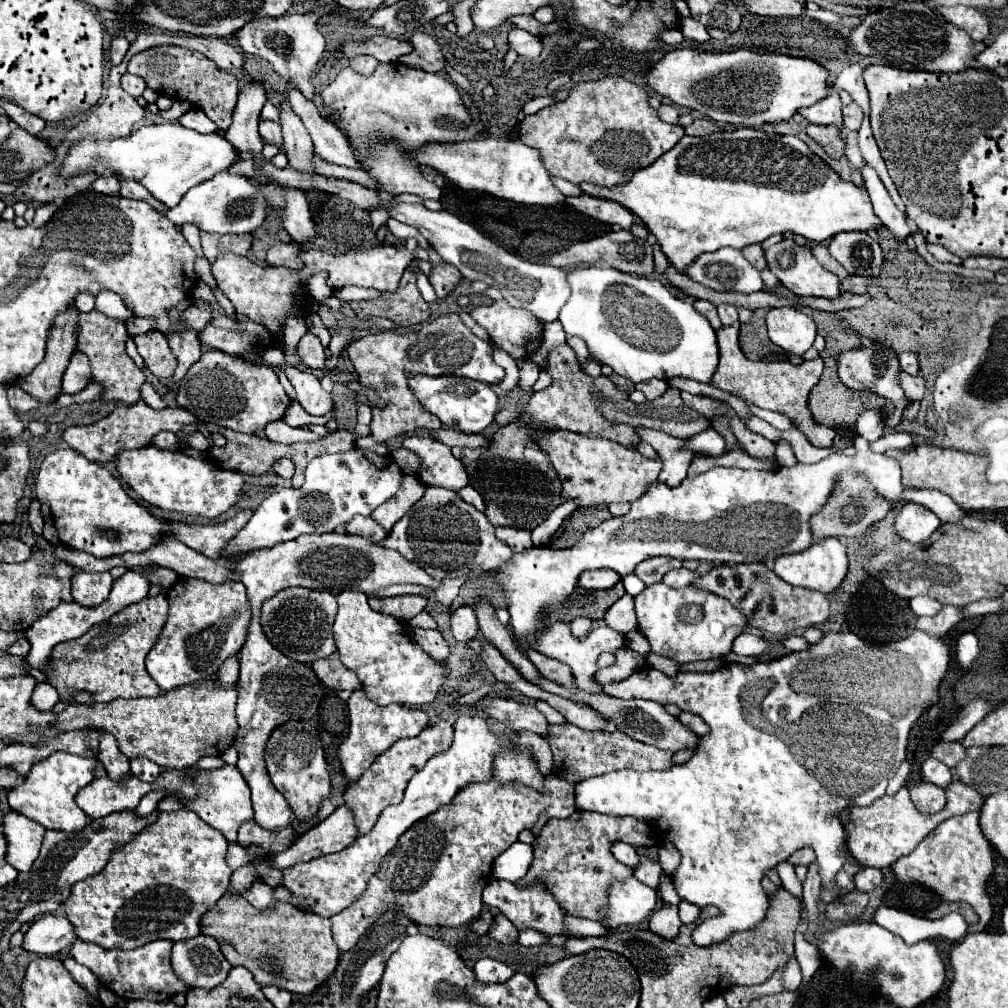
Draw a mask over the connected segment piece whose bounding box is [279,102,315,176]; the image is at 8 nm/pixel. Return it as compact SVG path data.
M281 102L279 112L281 112L281 128L283 128L283 138L285 138L283 152L287 154L291 168L303 174L315 176L311 136L307 134L299 116L295 116L295 112L291 112L291 108L285 102Z

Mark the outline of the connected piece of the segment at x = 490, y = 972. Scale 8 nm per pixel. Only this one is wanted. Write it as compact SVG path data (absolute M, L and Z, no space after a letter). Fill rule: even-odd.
M481 958L475 966L473 972L479 982L507 982L515 972L509 964L493 960L493 958Z

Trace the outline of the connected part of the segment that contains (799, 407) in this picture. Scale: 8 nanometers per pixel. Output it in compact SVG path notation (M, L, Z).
M739 322L717 330L721 360L719 360L711 384L725 392L741 396L745 402L751 402L765 410L773 410L773 412L789 416L789 420L795 424L795 428L799 428L813 446L817 446L817 448L831 446L837 432L833 428L817 424L807 408L809 392L819 382L819 376L823 372L821 360L809 360L809 362L803 362L801 366L793 366L789 362L755 362L755 360L749 360L741 352L737 336L739 336Z

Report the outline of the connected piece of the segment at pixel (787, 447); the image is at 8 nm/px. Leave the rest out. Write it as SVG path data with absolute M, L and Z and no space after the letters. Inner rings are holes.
M777 440L775 446L775 457L776 461L779 462L779 466L795 466L797 464L793 446L787 440Z

